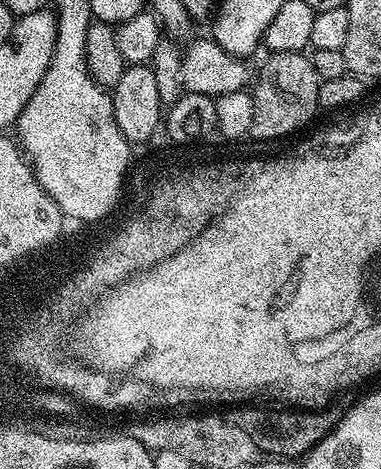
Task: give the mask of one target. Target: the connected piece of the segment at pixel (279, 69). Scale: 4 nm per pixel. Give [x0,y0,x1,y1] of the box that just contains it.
[249,52,321,138]

